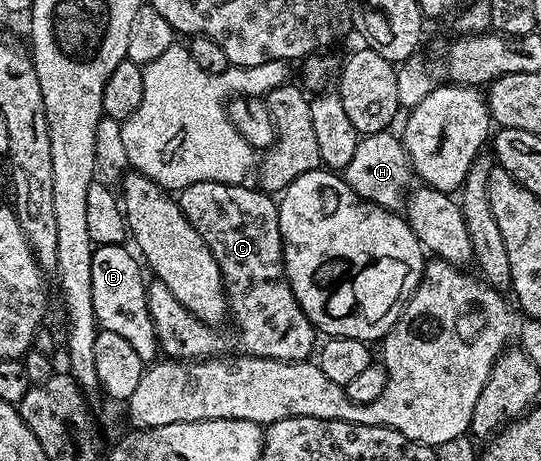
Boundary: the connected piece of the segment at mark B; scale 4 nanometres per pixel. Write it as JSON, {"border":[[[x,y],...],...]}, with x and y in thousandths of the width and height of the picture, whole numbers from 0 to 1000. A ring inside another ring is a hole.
{"border":[[[214,527],[213,531],[185,531],[174,542],[168,566],[172,668],[181,703],[192,716],[220,722],[220,731],[229,731],[240,744],[242,757],[257,766],[262,790],[275,792],[292,777],[294,742],[283,690],[275,677],[270,590],[255,555],[244,542],[238,547],[235,538],[237,534]]]}

